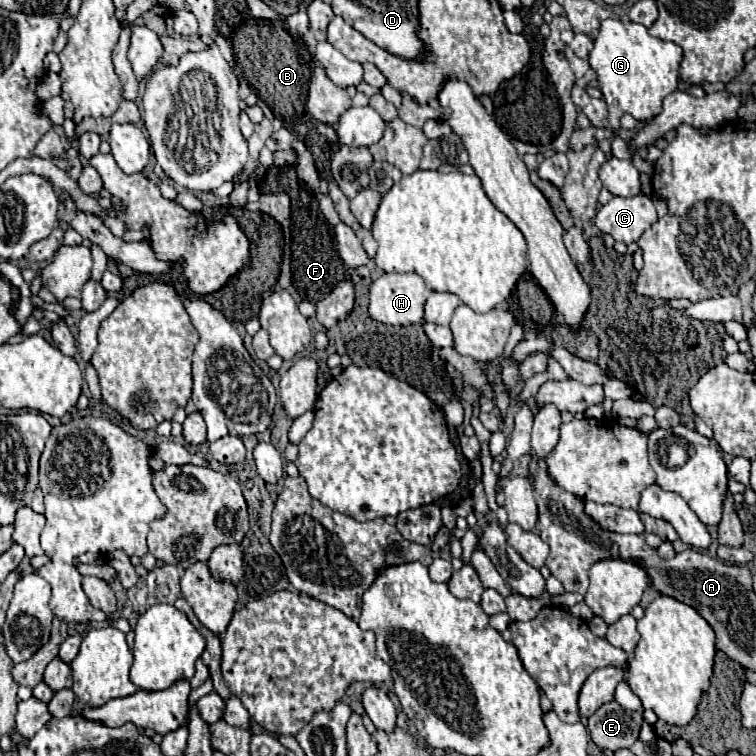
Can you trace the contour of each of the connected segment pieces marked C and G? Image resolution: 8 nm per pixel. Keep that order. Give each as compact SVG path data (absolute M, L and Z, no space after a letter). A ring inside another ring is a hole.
M644 194L622 198L614 196L596 214L596 226L600 232L610 234L616 242L636 242L646 228L658 220L652 200Z
M604 20L594 40L594 48L590 52L590 68L598 74L598 84L604 94L604 102L608 106L610 128L618 130L622 114L632 114L636 120L652 120L658 112L662 112L664 96L678 88L680 62L682 62L682 48L676 46L674 42L664 42L650 36L646 26L634 24L630 20Z

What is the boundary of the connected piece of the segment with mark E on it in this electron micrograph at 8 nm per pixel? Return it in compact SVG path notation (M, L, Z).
M618 702L602 704L588 718L588 732L594 744L602 750L630 748L640 734L640 716L636 712L624 710Z

